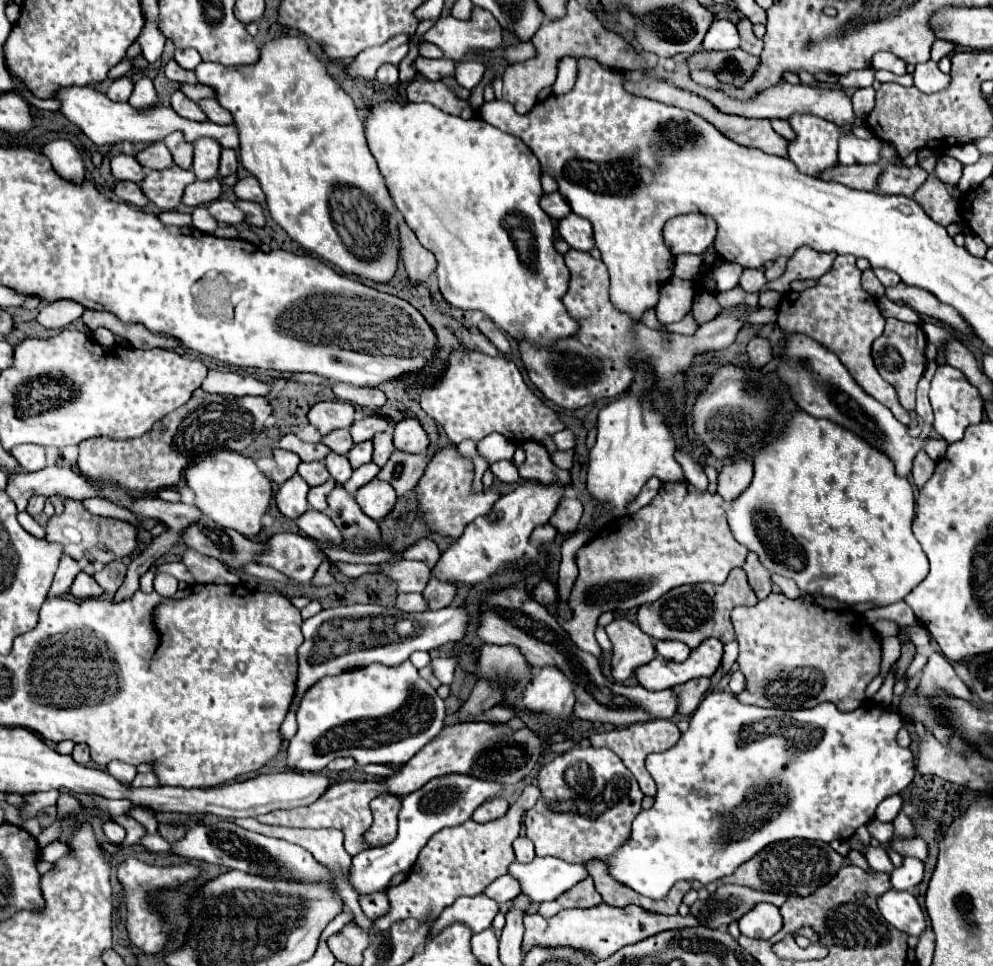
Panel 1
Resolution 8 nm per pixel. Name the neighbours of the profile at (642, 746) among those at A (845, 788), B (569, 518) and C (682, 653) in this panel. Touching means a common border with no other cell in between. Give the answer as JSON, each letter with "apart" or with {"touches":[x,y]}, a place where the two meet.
{"A":{"touches":[646,767]},"B":"apart","C":"apart"}

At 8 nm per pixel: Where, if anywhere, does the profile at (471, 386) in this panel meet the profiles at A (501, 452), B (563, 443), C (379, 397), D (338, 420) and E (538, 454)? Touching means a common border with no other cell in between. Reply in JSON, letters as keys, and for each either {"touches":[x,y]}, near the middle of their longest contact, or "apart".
{"A":{"touches":[501,435]},"B":{"touches":[551,438]},"C":"apart","D":"apart","E":{"touches":[536,442]}}

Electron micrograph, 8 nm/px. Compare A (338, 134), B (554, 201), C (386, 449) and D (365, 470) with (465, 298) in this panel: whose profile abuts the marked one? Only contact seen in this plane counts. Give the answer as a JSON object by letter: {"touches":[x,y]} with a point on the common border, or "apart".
{"A":{"touches":[378,167]},"B":{"touches":[542,207]},"C":"apart","D":"apart"}

